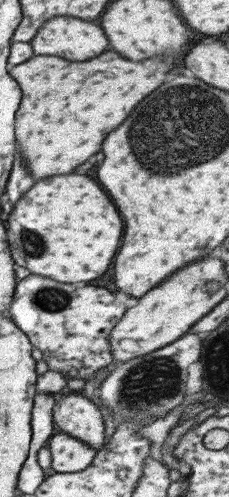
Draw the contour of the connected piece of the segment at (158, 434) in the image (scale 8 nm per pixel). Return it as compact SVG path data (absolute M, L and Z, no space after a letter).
M181 402L177 404L177 406L174 406L164 416L157 417L153 422L150 422L143 426L141 430L137 430L137 432L135 432L136 437L138 436L142 439L151 441L152 447L151 450L149 450L150 457L163 464L167 470L169 470L169 467L161 458L160 447L171 428L180 421L179 418L183 409L184 404Z

